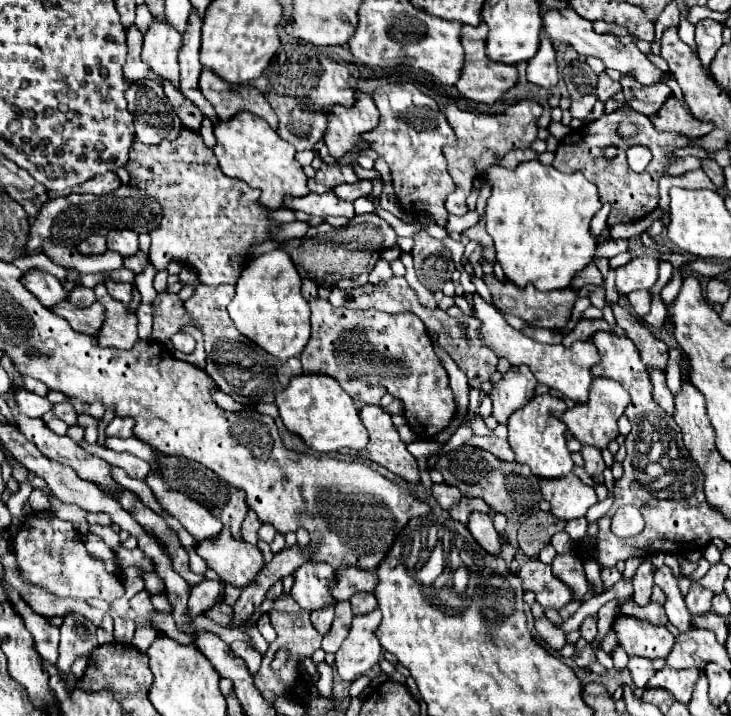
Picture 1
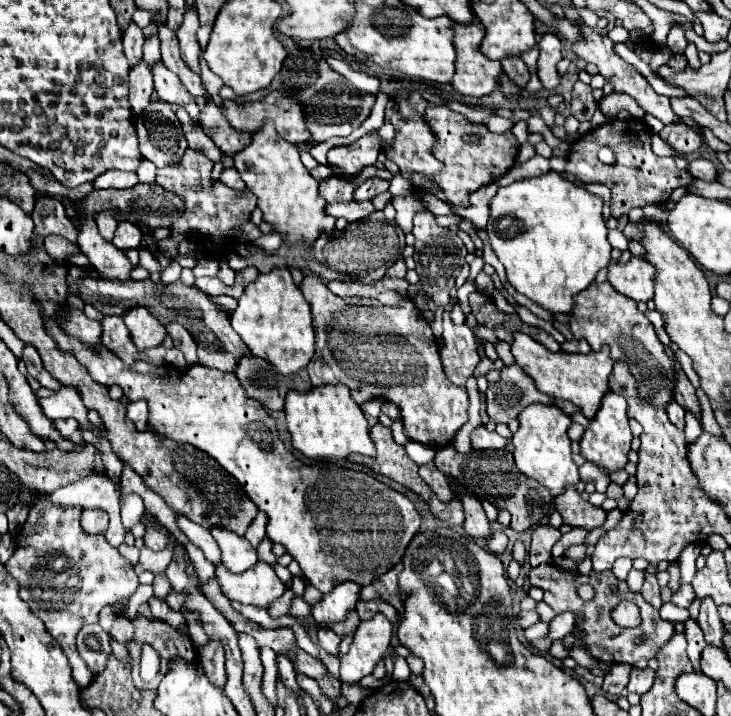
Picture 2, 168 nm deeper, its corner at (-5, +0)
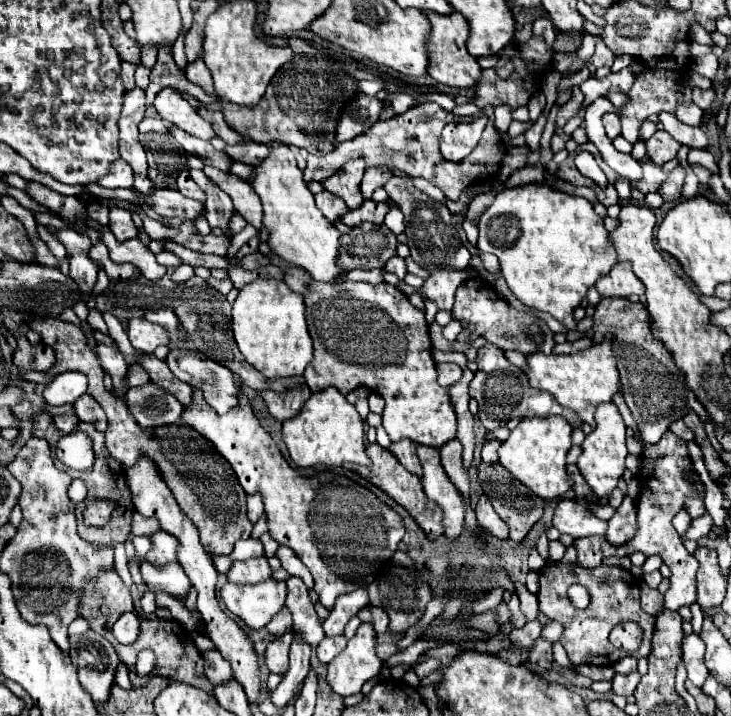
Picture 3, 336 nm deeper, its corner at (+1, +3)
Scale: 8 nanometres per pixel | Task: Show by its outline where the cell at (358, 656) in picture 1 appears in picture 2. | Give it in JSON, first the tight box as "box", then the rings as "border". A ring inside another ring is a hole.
{"box":[340,614,392,684],"border":[[[376,614],[372,620],[364,620],[360,622],[356,634],[354,634],[354,640],[350,644],[350,650],[346,656],[340,658],[340,680],[344,684],[358,684],[364,676],[372,674],[376,662],[388,652],[390,648],[390,638],[392,638],[392,624],[388,622],[386,616],[380,616]]]}

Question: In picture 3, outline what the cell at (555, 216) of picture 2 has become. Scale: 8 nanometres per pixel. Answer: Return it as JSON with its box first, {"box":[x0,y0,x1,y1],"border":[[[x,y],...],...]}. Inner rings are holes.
{"box":[476,183,616,329],"border":[[[528,183],[522,187],[504,189],[496,195],[494,203],[482,213],[478,227],[480,237],[476,247],[500,259],[502,275],[516,299],[538,311],[550,313],[568,329],[576,327],[572,311],[576,305],[580,305],[588,287],[594,285],[602,273],[608,273],[616,263],[616,251],[612,247],[610,235],[604,229],[602,217],[596,215],[592,203],[584,197],[570,197],[566,193],[554,191],[548,185]]]}

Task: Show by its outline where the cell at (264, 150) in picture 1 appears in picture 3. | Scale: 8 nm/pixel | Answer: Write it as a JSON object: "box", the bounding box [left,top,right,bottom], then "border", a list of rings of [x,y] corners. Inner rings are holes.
{"box":[246,141,344,283],"border":[[[272,141],[268,143],[268,149],[270,155],[252,167],[252,175],[246,181],[262,199],[268,247],[288,263],[306,269],[316,281],[332,283],[334,277],[344,273],[344,269],[336,267],[340,231],[316,207],[314,195],[310,193],[290,147],[280,141]]]}

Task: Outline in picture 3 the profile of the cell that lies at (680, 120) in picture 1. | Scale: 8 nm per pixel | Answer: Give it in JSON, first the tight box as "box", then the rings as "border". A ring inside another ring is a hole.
{"box":[646,129,680,165],"border":[[[658,129],[648,141],[646,141],[646,149],[648,149],[648,157],[650,161],[658,163],[658,165],[664,165],[666,161],[674,159],[678,149],[680,149],[680,143],[670,137],[666,131]]]}

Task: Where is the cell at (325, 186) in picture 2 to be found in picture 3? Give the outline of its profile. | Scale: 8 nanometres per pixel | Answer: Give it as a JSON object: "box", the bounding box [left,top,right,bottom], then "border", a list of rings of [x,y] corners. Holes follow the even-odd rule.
{"box":[314,191,348,221],"border":[[[320,191],[314,195],[316,197],[316,205],[322,209],[322,213],[330,219],[330,221],[336,221],[348,207],[346,203],[334,195],[334,193],[328,193],[328,191]]]}

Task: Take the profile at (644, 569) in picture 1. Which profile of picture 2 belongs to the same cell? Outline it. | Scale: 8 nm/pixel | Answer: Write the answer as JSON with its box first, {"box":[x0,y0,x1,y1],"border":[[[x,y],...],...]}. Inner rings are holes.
{"box":[642,576,662,608],"border":[[[646,576],[646,582],[642,586],[642,596],[646,598],[648,604],[652,604],[654,608],[662,606],[662,598],[660,598],[660,586],[656,582],[656,576]]]}

